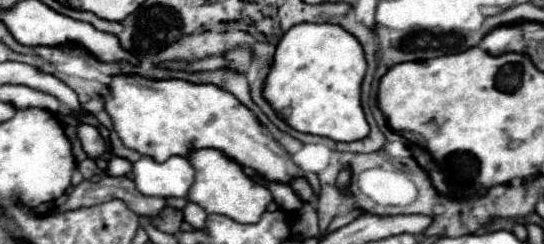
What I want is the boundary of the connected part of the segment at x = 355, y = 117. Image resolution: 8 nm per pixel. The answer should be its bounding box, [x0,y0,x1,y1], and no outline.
[263,25,369,143]

